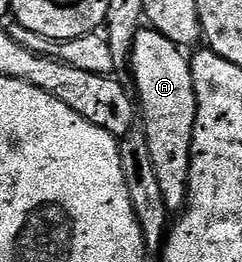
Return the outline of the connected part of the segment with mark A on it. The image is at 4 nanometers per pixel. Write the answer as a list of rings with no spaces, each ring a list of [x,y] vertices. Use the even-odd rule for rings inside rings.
[[[141,28],[133,36],[130,47],[131,74],[136,81],[134,94],[142,111],[142,126],[143,122],[145,126],[142,132],[148,141],[150,157],[154,159],[154,173],[158,176],[169,211],[179,212],[188,205],[192,137],[196,123],[196,93],[189,55],[157,30]]]

